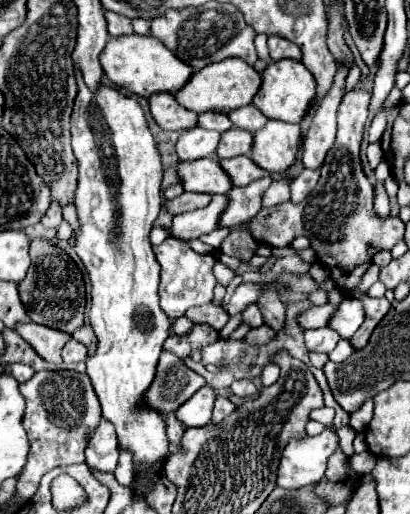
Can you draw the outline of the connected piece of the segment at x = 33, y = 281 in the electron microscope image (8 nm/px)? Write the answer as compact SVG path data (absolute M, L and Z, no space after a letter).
M42 239L32 241L30 257L32 257L32 265L28 269L28 275L18 285L18 293L26 307L28 317L34 323L60 329L66 333L74 333L84 323L84 307L86 307L86 289L80 269L62 249Z

